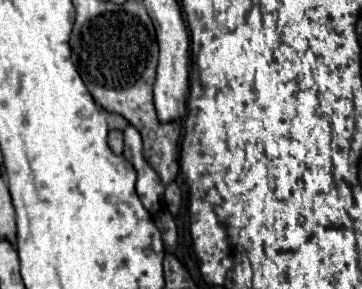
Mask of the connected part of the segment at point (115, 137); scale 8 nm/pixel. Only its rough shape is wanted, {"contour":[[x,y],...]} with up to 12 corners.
{"contour":[[111,130],[107,144],[115,154],[123,152],[123,132]]}

